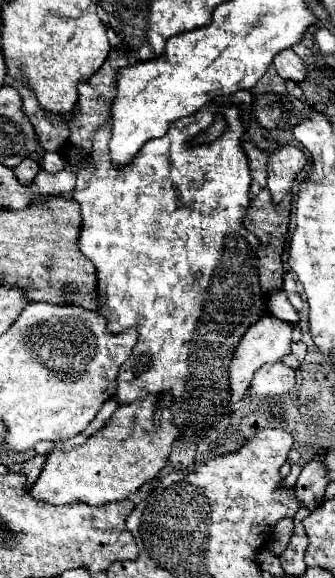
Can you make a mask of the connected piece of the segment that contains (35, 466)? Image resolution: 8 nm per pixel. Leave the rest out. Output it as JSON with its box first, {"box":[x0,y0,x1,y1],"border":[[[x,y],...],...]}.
{"box":[18,454,46,488],"border":[[[38,454],[38,456],[34,456],[32,460],[28,460],[28,462],[24,462],[22,466],[18,466],[18,472],[22,472],[22,474],[26,476],[26,486],[28,486],[28,488],[36,482],[36,478],[38,478],[42,466],[44,466],[44,460],[46,460],[46,456],[40,456],[40,454]]]}

